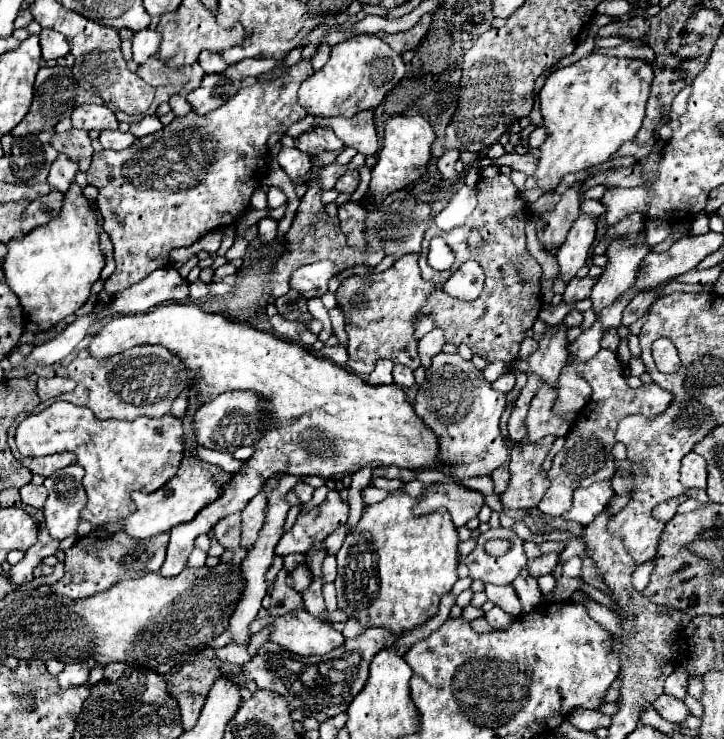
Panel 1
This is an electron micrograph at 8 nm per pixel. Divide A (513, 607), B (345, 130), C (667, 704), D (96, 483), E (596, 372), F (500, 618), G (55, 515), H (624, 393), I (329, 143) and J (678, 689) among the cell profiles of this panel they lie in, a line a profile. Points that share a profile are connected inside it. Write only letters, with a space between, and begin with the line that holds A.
A
B
C
D
E H
F
G
I
J

